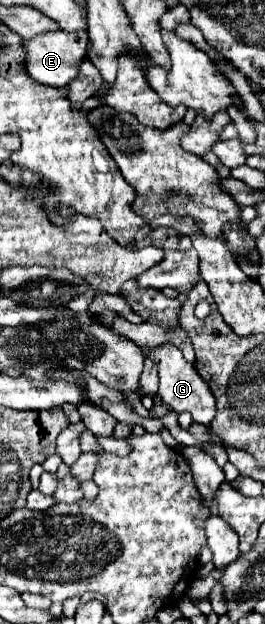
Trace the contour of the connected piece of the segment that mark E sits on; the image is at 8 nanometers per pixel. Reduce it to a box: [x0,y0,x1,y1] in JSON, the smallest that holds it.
[25,32,89,86]

